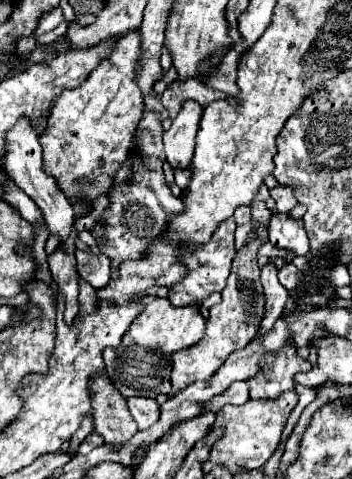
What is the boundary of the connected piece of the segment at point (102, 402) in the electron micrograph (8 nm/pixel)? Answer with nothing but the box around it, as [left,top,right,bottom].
[90,375,136,445]

